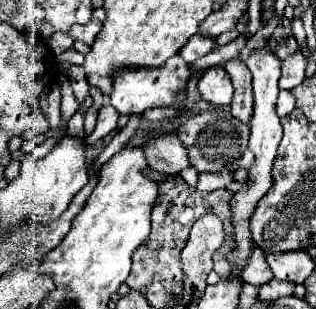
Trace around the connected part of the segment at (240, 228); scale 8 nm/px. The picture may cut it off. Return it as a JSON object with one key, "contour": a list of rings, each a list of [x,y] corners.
{"contour":[[[269,42],[267,46],[259,48],[259,50],[253,50],[245,62],[253,74],[253,114],[251,114],[251,138],[249,138],[249,150],[255,154],[255,164],[249,168],[249,188],[241,190],[235,194],[235,198],[231,200],[231,206],[233,206],[233,236],[237,240],[237,250],[233,254],[229,254],[229,260],[235,264],[233,268],[233,274],[231,276],[239,276],[243,266],[247,264],[247,258],[251,254],[251,248],[253,248],[253,240],[251,240],[251,232],[249,232],[249,216],[253,214],[257,202],[263,198],[263,194],[271,188],[271,166],[273,166],[273,160],[275,160],[275,154],[277,154],[277,146],[279,146],[279,140],[283,136],[283,130],[281,130],[281,122],[279,122],[279,116],[275,114],[275,102],[277,102],[277,94],[279,94],[279,76],[281,76],[281,62],[277,58],[277,54],[269,48]]]}

